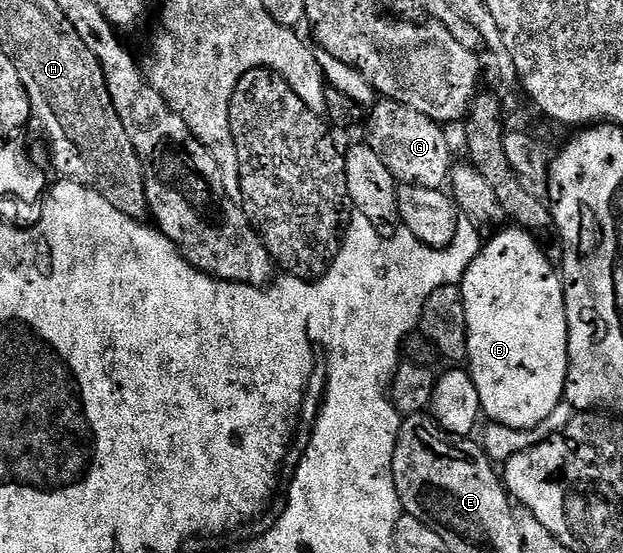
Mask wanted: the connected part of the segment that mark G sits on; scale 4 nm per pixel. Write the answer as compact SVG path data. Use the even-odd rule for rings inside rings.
M388 99L378 100L369 114L367 117L367 125L369 121L367 143L373 148L375 155L379 155L379 159L383 159L387 171L391 171L391 175L398 183L418 185L428 189L444 190L446 188L455 159L449 154L449 137L441 130L444 128L438 122L433 121L427 115L419 115L419 111L411 111L411 107L407 107L403 103Z

